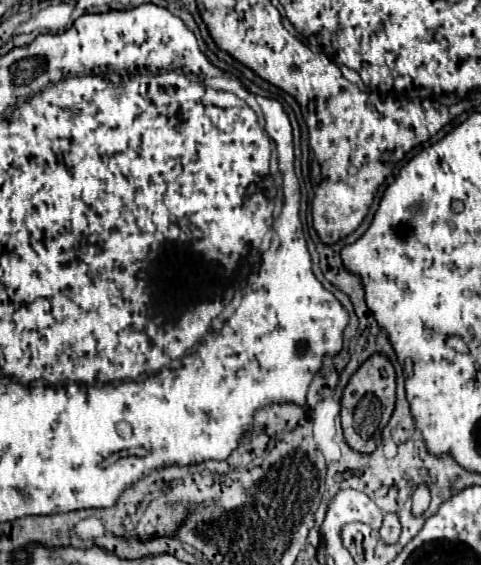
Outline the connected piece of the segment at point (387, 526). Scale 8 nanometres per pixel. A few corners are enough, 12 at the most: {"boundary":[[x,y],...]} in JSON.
{"boundary":[[392,513],[384,518],[381,538],[395,544],[400,537],[400,519]]}

